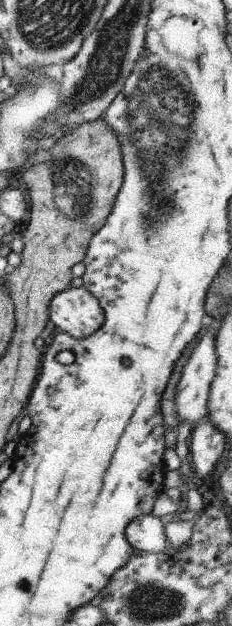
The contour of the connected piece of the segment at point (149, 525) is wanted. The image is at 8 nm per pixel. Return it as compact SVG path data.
M138 515L132 519L124 529L124 537L134 550L146 553L160 553L168 545L164 525L152 515Z

